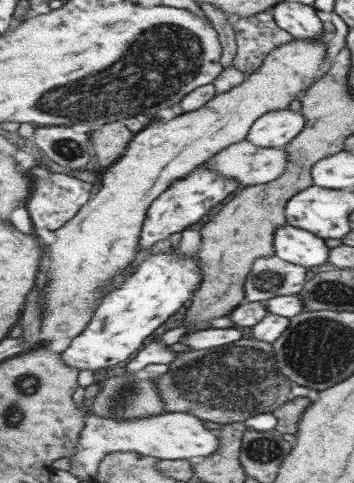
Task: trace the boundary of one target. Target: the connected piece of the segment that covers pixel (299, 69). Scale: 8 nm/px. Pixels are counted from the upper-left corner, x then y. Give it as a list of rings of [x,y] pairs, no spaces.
[[[329,33],[320,41],[300,41],[294,39],[290,43],[280,45],[274,49],[264,65],[249,75],[239,86],[224,93],[217,93],[212,101],[208,101],[198,111],[184,112],[178,117],[168,121],[152,119],[148,125],[141,129],[127,145],[126,153],[110,167],[107,168],[101,180],[101,188],[97,194],[88,201],[87,205],[75,215],[64,227],[56,230],[56,241],[46,247],[46,257],[49,259],[50,278],[47,293],[43,295],[45,307],[42,317],[42,331],[45,344],[53,339],[74,339],[83,333],[92,323],[92,316],[100,305],[101,291],[111,279],[130,267],[130,262],[136,259],[139,251],[144,222],[151,205],[169,191],[173,183],[186,178],[203,165],[205,161],[228,149],[235,143],[247,139],[250,129],[258,119],[274,111],[290,107],[296,99],[300,99],[307,90],[319,81],[322,70],[326,68],[328,54]]]

